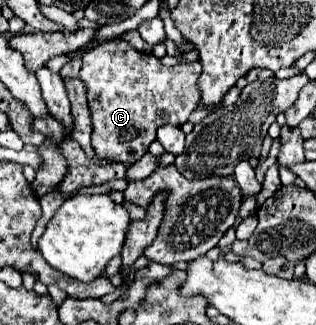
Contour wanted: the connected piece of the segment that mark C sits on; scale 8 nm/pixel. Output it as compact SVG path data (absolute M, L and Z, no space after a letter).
M112 40L102 42L92 48L88 48L82 56L82 70L80 80L86 86L88 92L88 106L92 112L92 148L98 158L110 160L110 162L124 162L134 164L138 162L146 152L148 146L156 140L156 130L164 124L182 126L190 112L196 110L200 92L196 80L200 78L202 66L200 62L192 64L178 64L178 66L164 66L154 54L138 52L124 40Z

